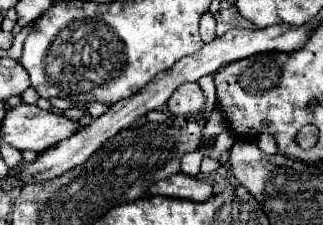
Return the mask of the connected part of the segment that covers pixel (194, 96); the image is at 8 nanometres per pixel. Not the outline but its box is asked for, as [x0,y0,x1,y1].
[168,82,204,116]

